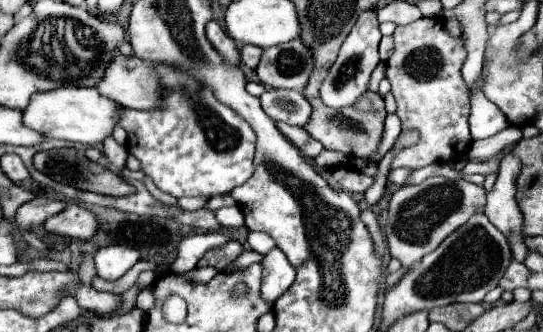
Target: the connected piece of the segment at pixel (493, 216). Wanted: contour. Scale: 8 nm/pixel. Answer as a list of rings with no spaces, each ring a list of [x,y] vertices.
[[[504,154],[498,168],[498,180],[494,190],[488,192],[488,204],[484,214],[502,234],[522,232],[522,214],[514,200],[516,176],[520,176],[520,158],[516,154]]]

